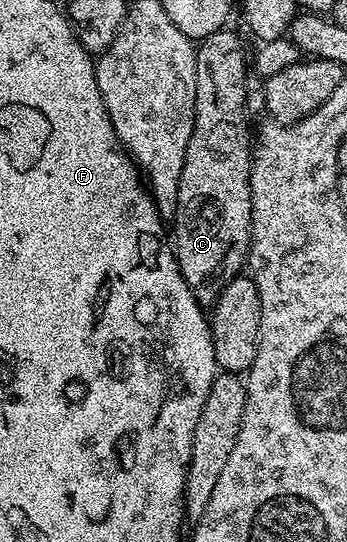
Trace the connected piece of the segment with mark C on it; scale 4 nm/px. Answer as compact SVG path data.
M222 28L211 36L200 39L196 47L195 64L195 124L193 135L183 160L183 172L179 176L177 204L171 215L171 242L175 247L177 263L183 280L191 288L198 304L212 308L223 288L232 278L242 273L249 256L251 236L251 130L244 102L244 78L247 73L247 54L241 47L241 38L230 28Z

